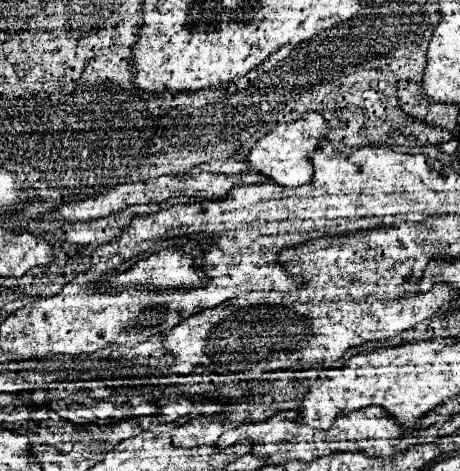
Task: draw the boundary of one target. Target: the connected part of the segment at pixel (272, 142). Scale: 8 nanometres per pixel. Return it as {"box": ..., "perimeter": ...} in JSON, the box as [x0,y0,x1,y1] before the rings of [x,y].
{"box":[248,112,328,186],"perimeter":[[[306,112],[302,118],[278,124],[274,130],[270,130],[264,138],[260,138],[254,148],[248,154],[248,166],[250,170],[256,170],[270,178],[274,184],[280,186],[302,186],[312,180],[312,162],[308,156],[318,150],[318,142],[324,140],[324,134],[328,132],[326,120],[318,112]]]}

